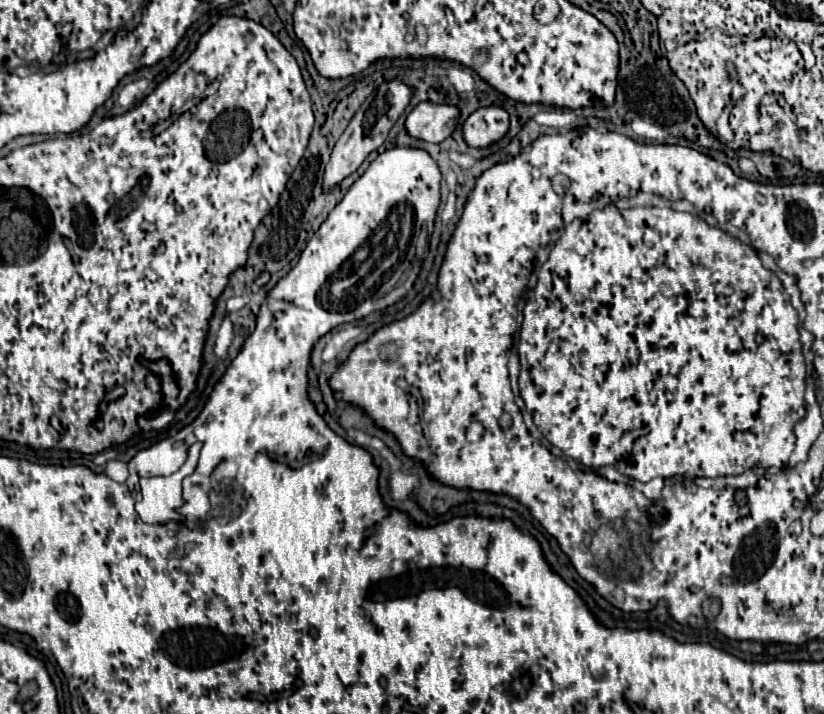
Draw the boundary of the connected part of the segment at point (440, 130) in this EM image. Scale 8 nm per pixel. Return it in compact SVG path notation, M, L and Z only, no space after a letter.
M431 101L419 103L407 117L407 131L429 143L441 143L457 127L461 109L457 105L437 105Z

